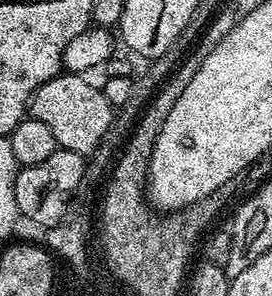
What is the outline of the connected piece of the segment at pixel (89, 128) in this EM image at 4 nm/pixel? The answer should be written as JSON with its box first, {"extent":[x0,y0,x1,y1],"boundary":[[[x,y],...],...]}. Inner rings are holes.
{"extent":[29,73,115,157],"boundary":[[[60,73],[36,89],[30,99],[29,118],[48,125],[52,137],[56,137],[59,148],[83,157],[89,157],[96,150],[100,137],[114,120],[115,108],[108,105],[101,86],[89,83],[89,78],[78,73]]]}

